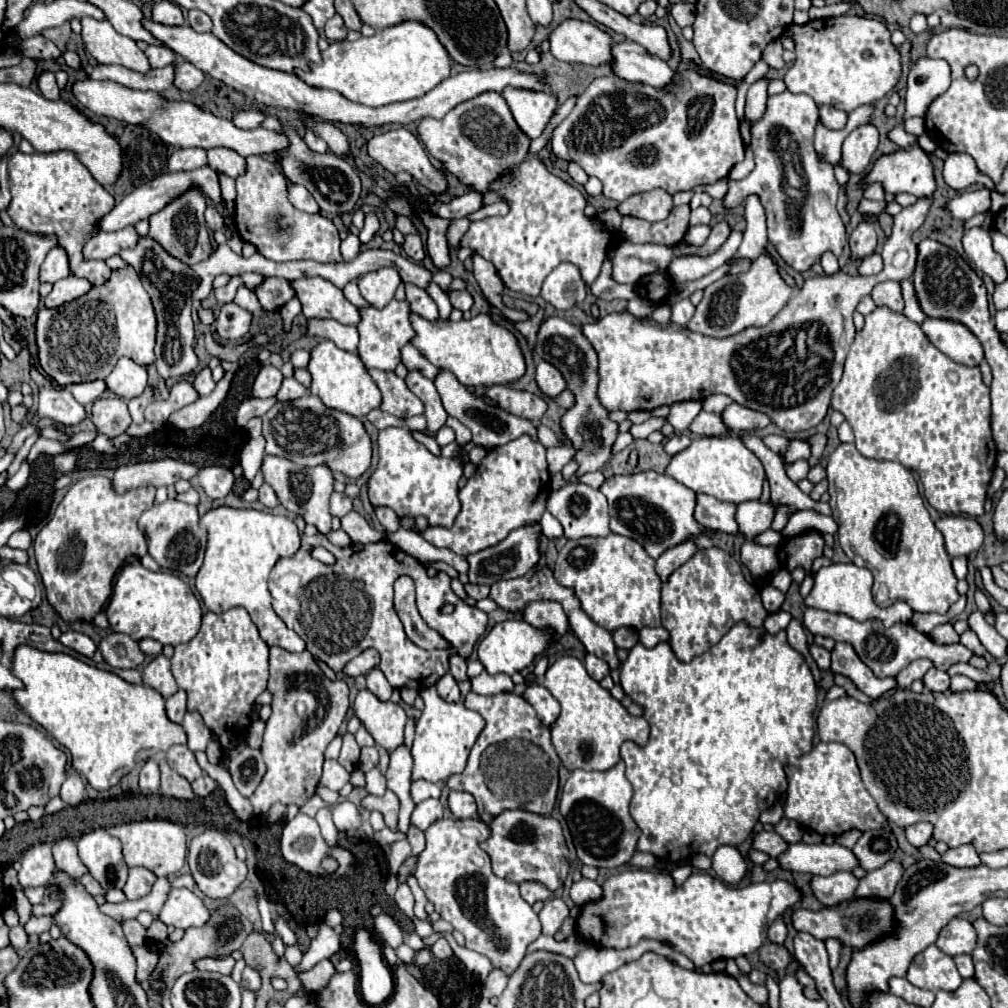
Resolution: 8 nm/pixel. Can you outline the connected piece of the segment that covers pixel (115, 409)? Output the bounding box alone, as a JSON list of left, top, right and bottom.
[91,396,131,438]

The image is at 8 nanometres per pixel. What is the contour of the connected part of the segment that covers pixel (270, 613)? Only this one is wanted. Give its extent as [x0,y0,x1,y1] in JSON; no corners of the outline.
[195,506,305,652]

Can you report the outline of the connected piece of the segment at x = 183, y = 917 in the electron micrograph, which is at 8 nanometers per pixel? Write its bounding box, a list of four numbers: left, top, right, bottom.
[159,888,211,928]

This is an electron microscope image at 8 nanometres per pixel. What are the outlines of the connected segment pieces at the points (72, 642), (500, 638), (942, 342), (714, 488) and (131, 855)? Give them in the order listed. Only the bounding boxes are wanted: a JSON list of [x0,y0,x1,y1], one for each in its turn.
[[59,632,97,658],[477,620,555,676],[921,318,985,366],[665,436,765,502],[109,820,187,876]]

